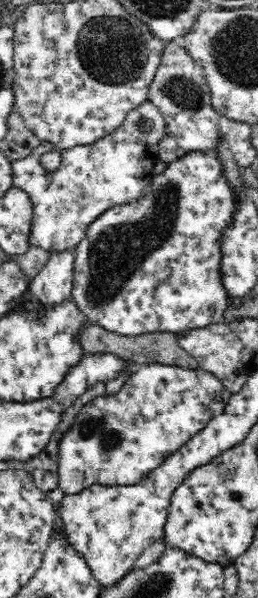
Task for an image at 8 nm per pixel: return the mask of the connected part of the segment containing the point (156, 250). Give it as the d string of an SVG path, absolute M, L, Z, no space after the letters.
M191 153L188 154L188 157L183 158L181 161L172 163L168 166L168 168L159 175L154 175L152 183L148 186L146 191L143 195L141 195L141 198L138 198L137 200L115 205L112 207L109 207L107 210L104 210L99 214L99 216L96 216L93 219L93 222L88 226L87 230L85 231L85 236L77 243L77 246L75 249L75 270L73 275L73 288L72 288L72 298L75 298L77 303L79 303L79 306L82 308L82 310L89 316L89 319L93 321L93 324L102 326L103 328L107 330L113 330L117 333L121 334L128 334L128 335L140 335L143 333L151 333L151 332L171 332L171 333L178 333L181 331L184 331L185 329L194 329L194 328L201 328L205 325L211 324L211 323L218 323L223 321L223 316L225 316L225 310L229 308L229 293L228 290L225 288L225 283L223 282L223 275L221 272L221 264L224 257L224 250L221 242L223 242L224 234L231 226L233 226L233 222L236 221L237 214L241 210L241 198L240 194L237 193L237 190L233 189L233 185L231 182L229 182L228 175L225 174L226 170L225 167L222 165L222 162L219 159L210 158L205 156L204 154L199 153Z

